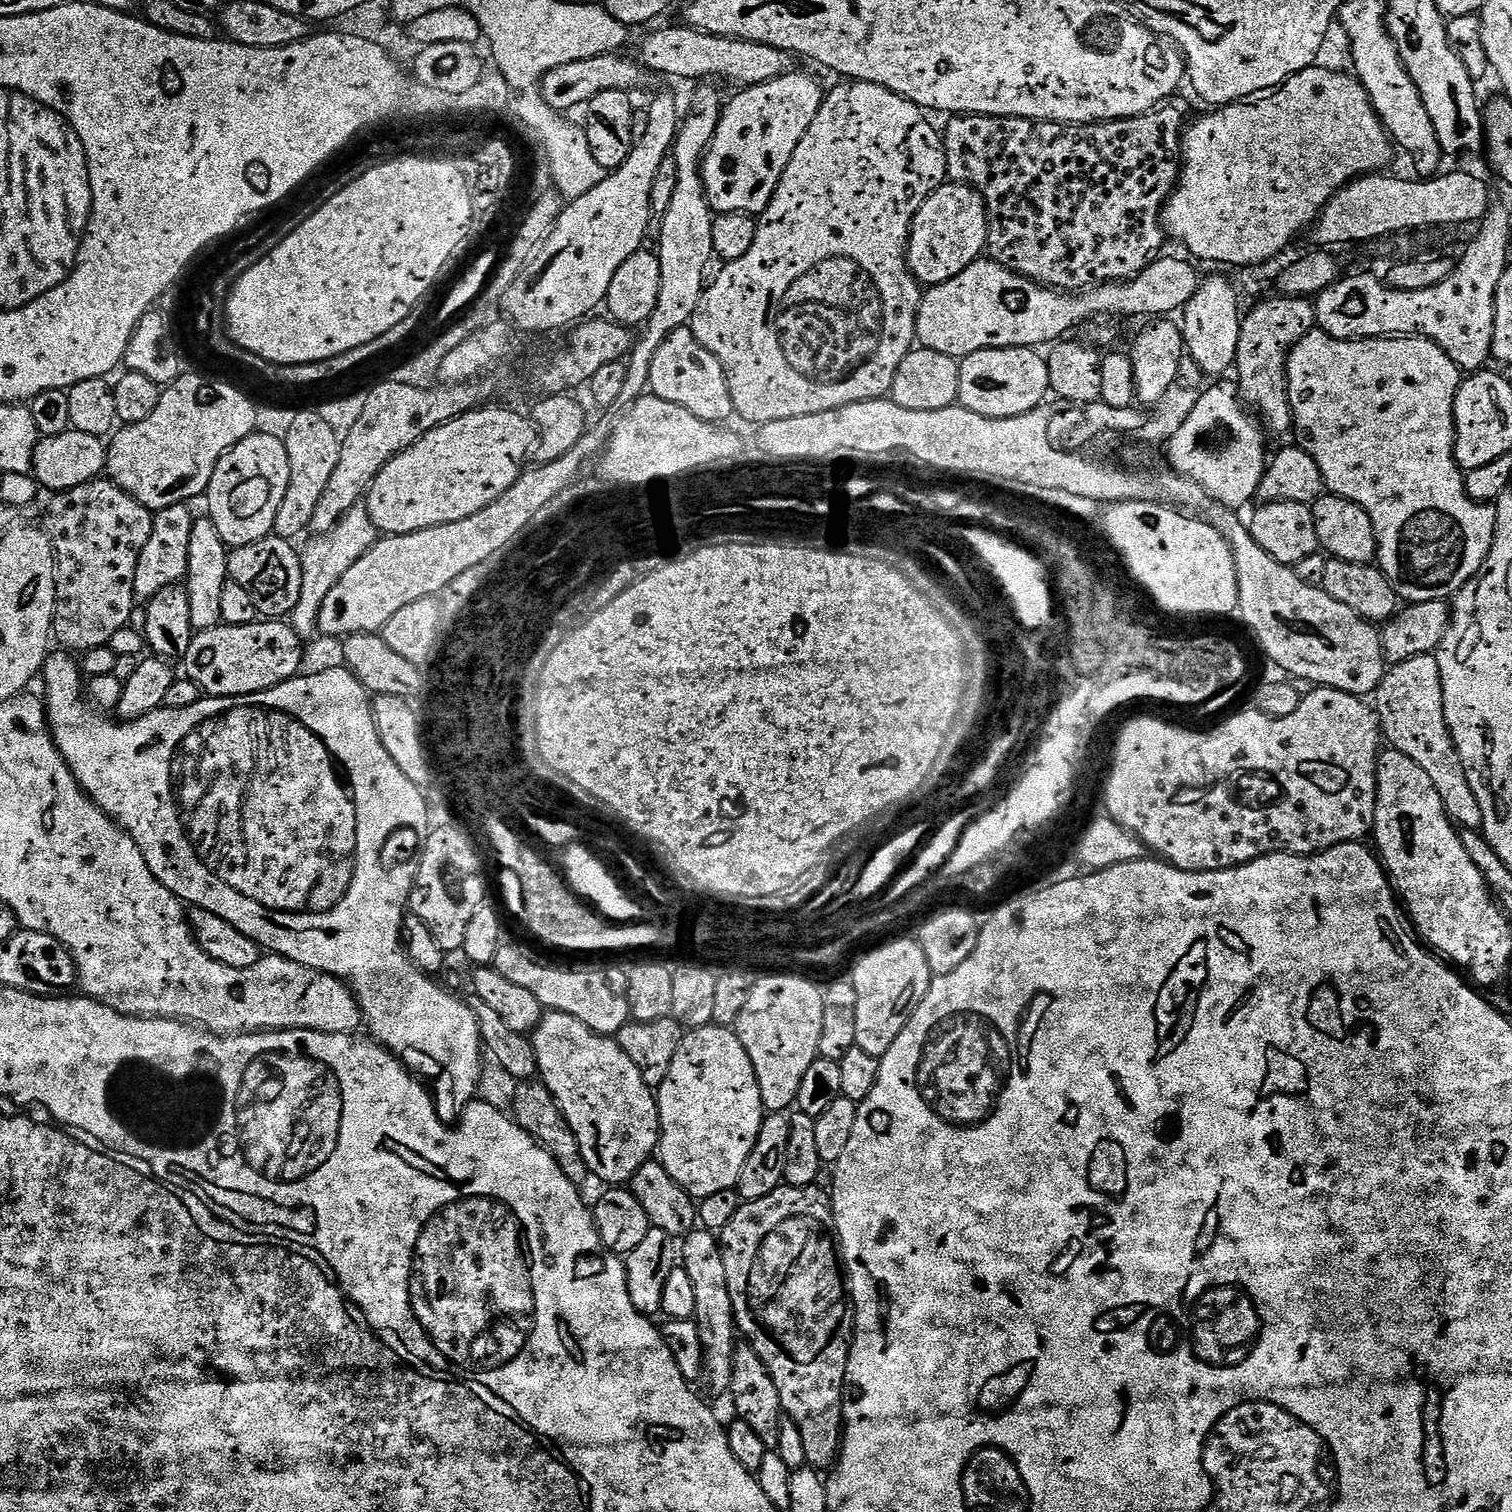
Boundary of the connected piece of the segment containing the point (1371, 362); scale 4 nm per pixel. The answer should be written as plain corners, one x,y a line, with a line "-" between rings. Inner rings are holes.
1314,330
1301,338
1288,354
1288,393
1295,427
1297,429
1300,427
1304,431
1305,440
1302,440
1302,447
1310,453
1314,462
1318,462
1318,470
1322,470
1324,487
1331,495
1353,500
1366,510
1366,514
1370,514
1370,520
1376,531
1378,567
1395,583
1397,597
1408,604
1455,597
1460,588
1466,586
1466,582
1470,582
1478,574
1494,542
1496,509
1491,503
1480,503
1468,496
1464,485
1465,473
1456,464
1454,398
1456,391
1460,389
1461,379
1462,369
1448,357
1446,350
1424,336
1339,340
1329,332

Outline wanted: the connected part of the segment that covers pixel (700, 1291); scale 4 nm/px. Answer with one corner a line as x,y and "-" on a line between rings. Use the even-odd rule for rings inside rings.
694,1230
682,1240
682,1267
690,1274
694,1285
694,1299
698,1334
704,1347
706,1381
716,1392
728,1392
732,1377
732,1359
738,1347
738,1329
730,1290
726,1286
726,1262
722,1262
720,1241
715,1231

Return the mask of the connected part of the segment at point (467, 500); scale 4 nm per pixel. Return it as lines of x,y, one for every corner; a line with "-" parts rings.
473,408
426,434
414,446
398,454
374,478
366,493
366,507
377,533
408,535
423,528
461,522
478,514
510,490
524,472
528,451
534,448
534,424
527,415
519,416
508,408

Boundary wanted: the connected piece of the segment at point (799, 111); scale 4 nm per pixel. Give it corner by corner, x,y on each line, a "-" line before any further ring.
793,70
774,78
765,84
744,86
732,101
727,101
720,114
720,121
708,150
704,153
704,163
700,165
700,173
704,179
706,198
710,202
713,213
747,212
759,214
766,210
772,200
774,190
786,170
790,166
790,158
794,158
794,150
798,150
798,142
802,142
802,134
810,130
810,122
818,114
826,92
812,76

